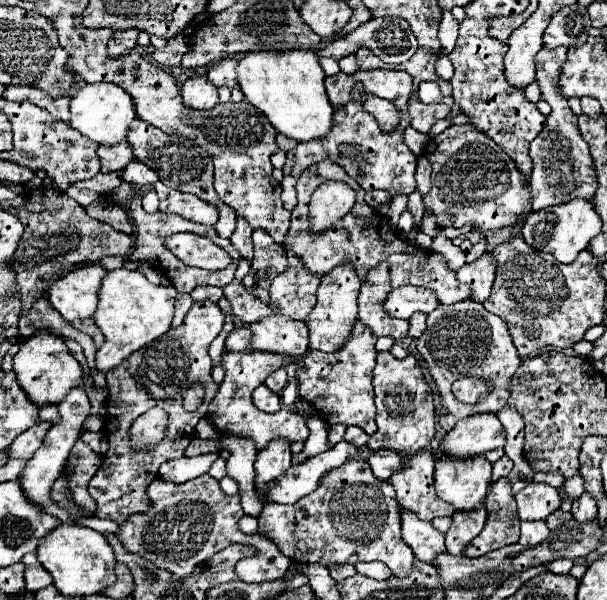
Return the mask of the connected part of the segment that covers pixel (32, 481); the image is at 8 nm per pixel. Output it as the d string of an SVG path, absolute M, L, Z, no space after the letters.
M87 374L87 376L81 380L79 386L75 386L75 388L71 388L71 390L67 392L67 396L59 402L59 414L61 414L59 422L49 428L49 432L47 432L41 448L39 448L39 450L33 454L33 458L27 462L27 468L23 470L23 474L21 474L21 478L19 478L23 490L27 492L27 498L29 498L31 502L35 502L35 504L45 506L47 512L59 516L63 522L69 522L69 516L67 516L67 512L63 512L63 508L59 508L59 506L49 498L49 488L51 488L51 484L55 482L55 478L59 478L61 470L63 470L65 464L67 464L67 458L69 458L69 454L71 454L71 448L73 448L75 442L79 440L79 434L81 434L81 430L83 430L83 422L85 422L85 418L87 418L87 414L89 414L89 410L91 410L89 396L87 396L87 392L89 392L91 388L93 388L93 376Z

